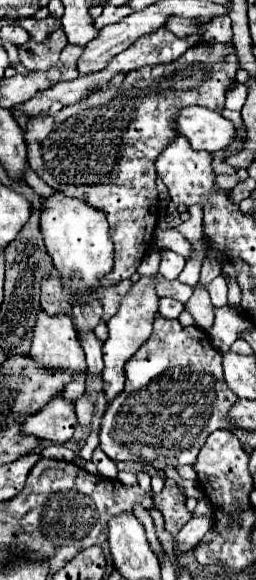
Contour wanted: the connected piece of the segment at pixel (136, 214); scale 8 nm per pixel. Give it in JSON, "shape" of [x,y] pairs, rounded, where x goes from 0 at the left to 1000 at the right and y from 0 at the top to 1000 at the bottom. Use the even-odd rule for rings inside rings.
{"shape":[[[773,74],[680,109],[508,122],[469,147],[414,143],[414,150],[383,150],[383,157],[359,157],[336,171],[320,171],[320,178],[258,181],[211,198],[141,198],[102,209],[94,240],[109,250],[109,284],[125,295],[156,302],[211,329],[320,343],[414,367],[430,384],[430,409],[445,419],[445,460],[430,474],[398,481],[406,498],[508,481],[586,429],[617,381],[617,371],[602,371],[617,367],[602,278],[633,264],[633,253],[664,250],[695,236],[695,191],[734,181],[781,181],[859,195],[875,188],[875,160],[914,143],[930,116],[930,95],[906,74]]]}

